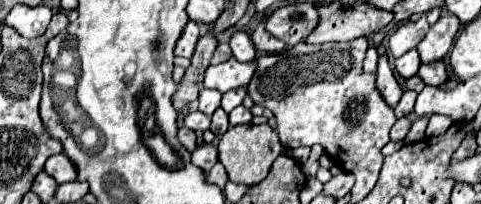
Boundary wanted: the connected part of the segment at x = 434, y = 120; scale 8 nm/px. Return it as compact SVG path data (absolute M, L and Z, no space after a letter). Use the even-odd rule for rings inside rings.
M433 114L430 119L426 129L426 137L437 137L439 135L445 134L447 129L451 127L453 121L442 114Z

